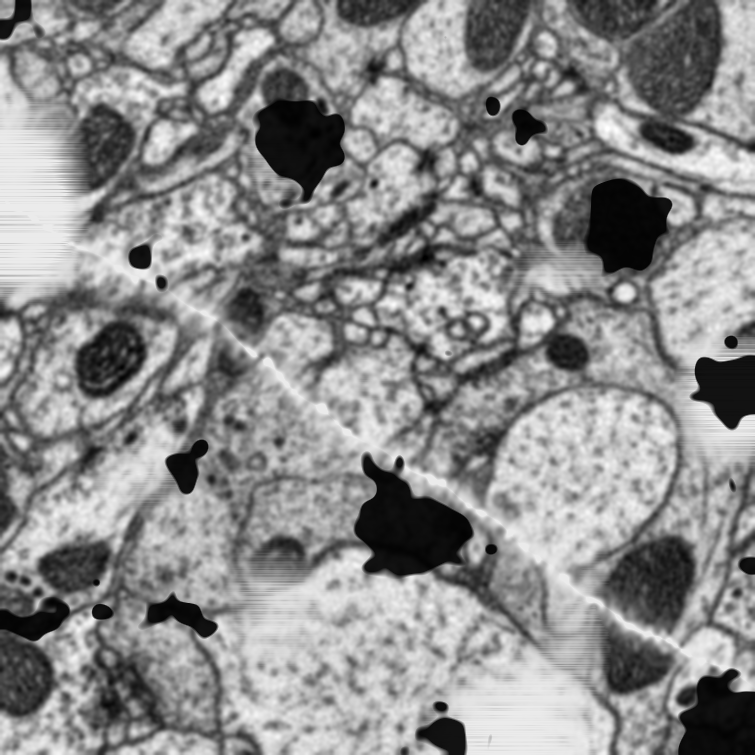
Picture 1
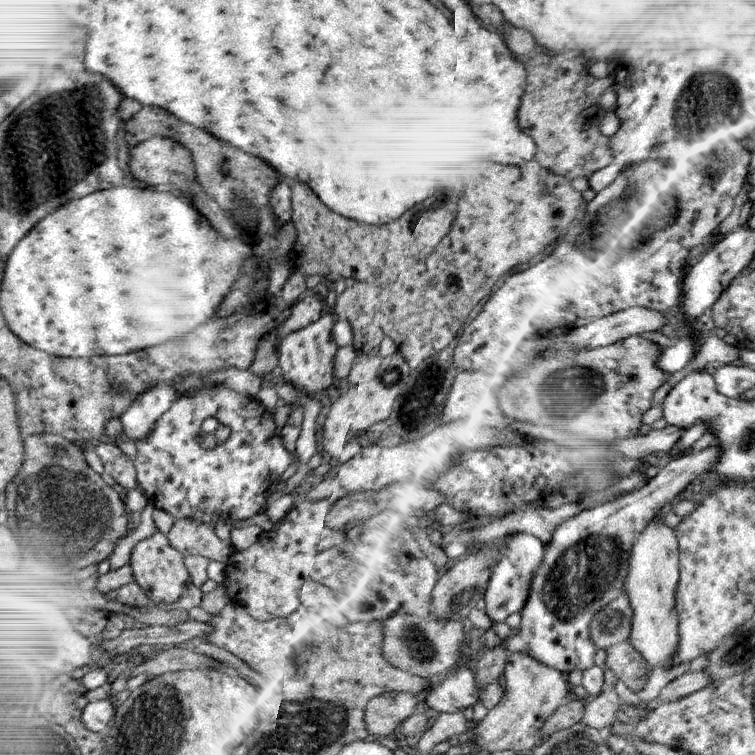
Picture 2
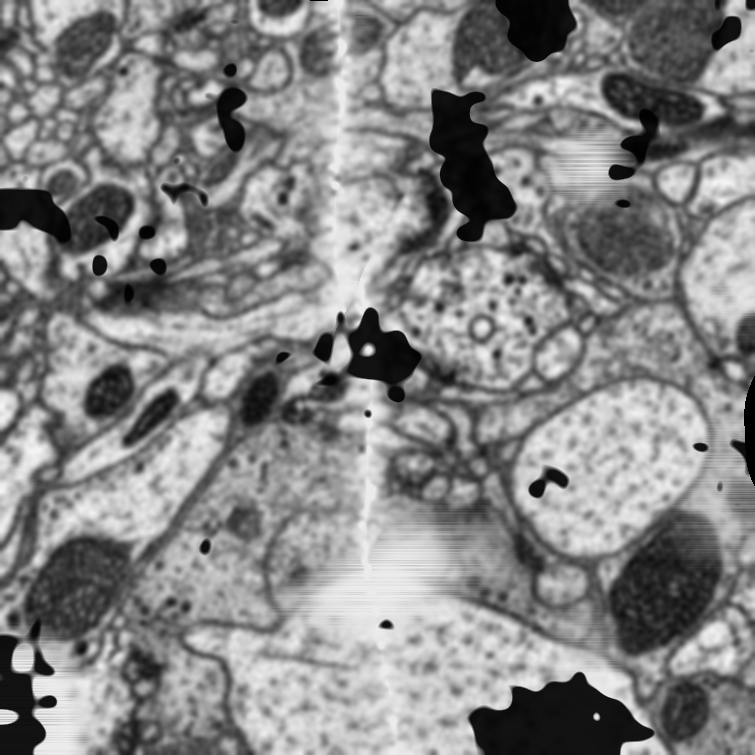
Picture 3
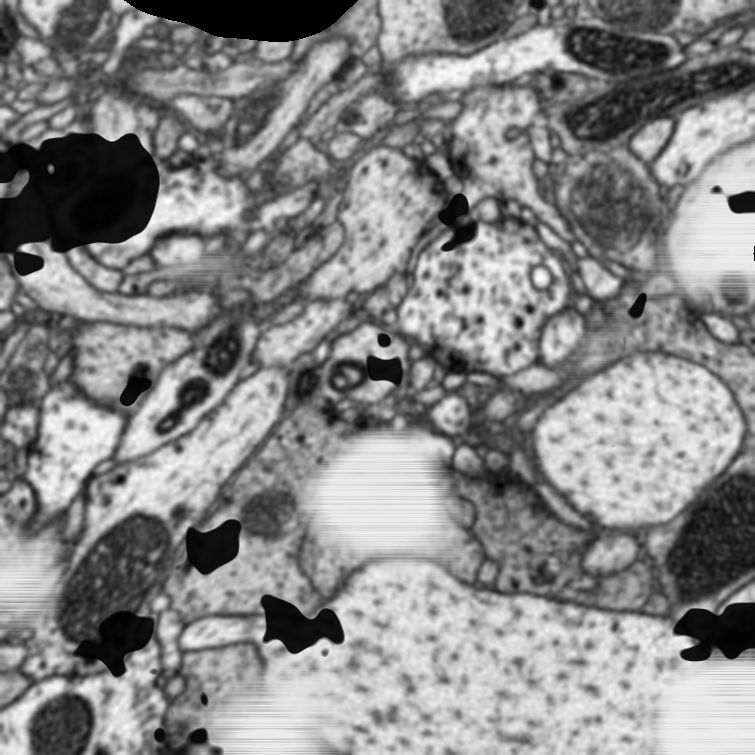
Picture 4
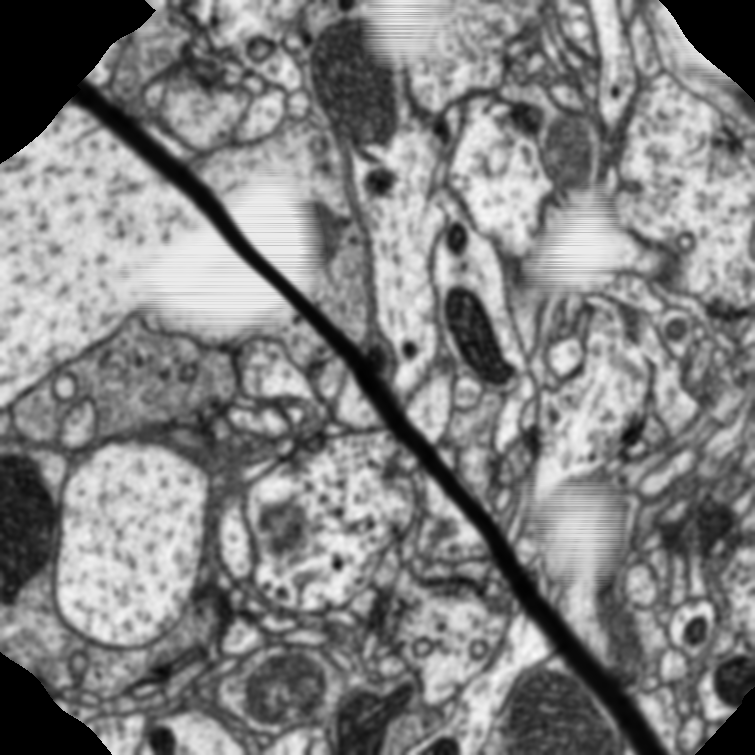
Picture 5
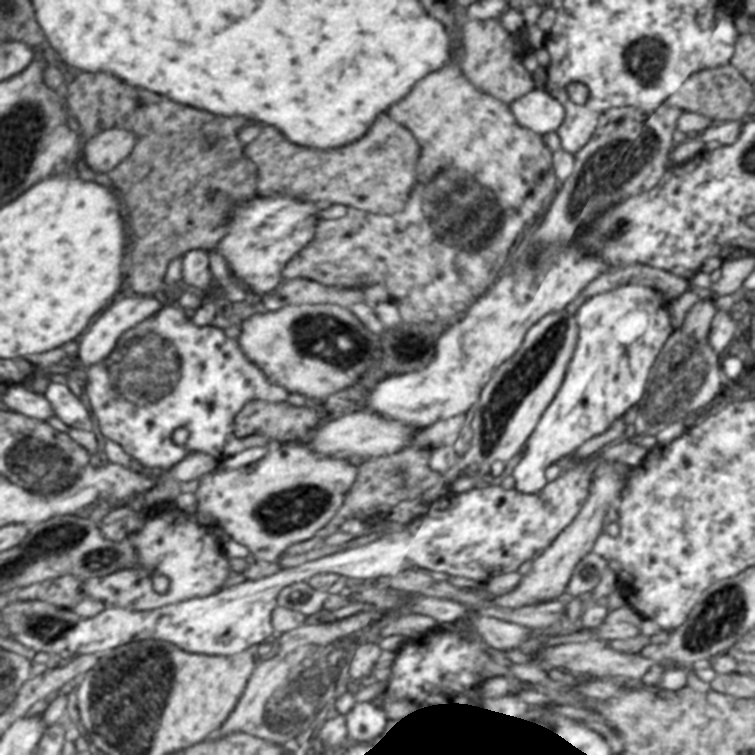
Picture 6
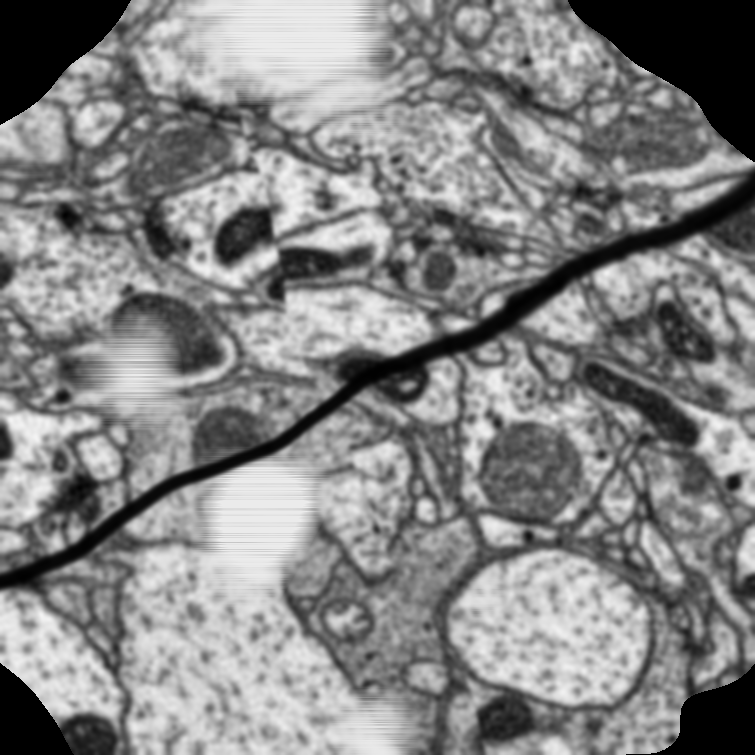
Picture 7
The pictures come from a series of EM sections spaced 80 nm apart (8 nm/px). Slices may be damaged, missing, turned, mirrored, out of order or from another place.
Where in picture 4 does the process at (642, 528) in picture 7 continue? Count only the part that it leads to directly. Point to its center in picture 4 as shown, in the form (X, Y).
(598, 283)

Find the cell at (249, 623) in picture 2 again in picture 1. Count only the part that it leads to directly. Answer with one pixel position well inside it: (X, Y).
(394, 110)

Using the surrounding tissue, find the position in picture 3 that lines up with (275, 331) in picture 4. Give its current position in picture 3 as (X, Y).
(238, 351)

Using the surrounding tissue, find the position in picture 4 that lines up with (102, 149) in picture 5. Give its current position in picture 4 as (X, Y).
(415, 731)

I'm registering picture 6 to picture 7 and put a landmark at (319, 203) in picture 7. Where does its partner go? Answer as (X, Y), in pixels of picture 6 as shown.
(550, 427)

